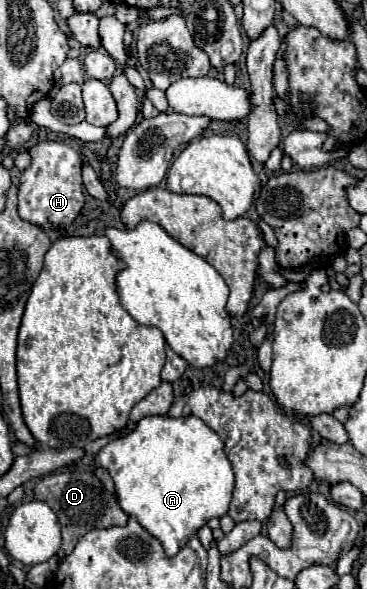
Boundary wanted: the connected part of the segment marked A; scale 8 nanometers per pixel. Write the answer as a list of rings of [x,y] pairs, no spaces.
[[[195,416],[141,418],[135,432],[103,446],[95,464],[109,470],[123,512],[155,536],[167,556],[175,556],[201,526],[227,512],[235,484],[221,438]]]

